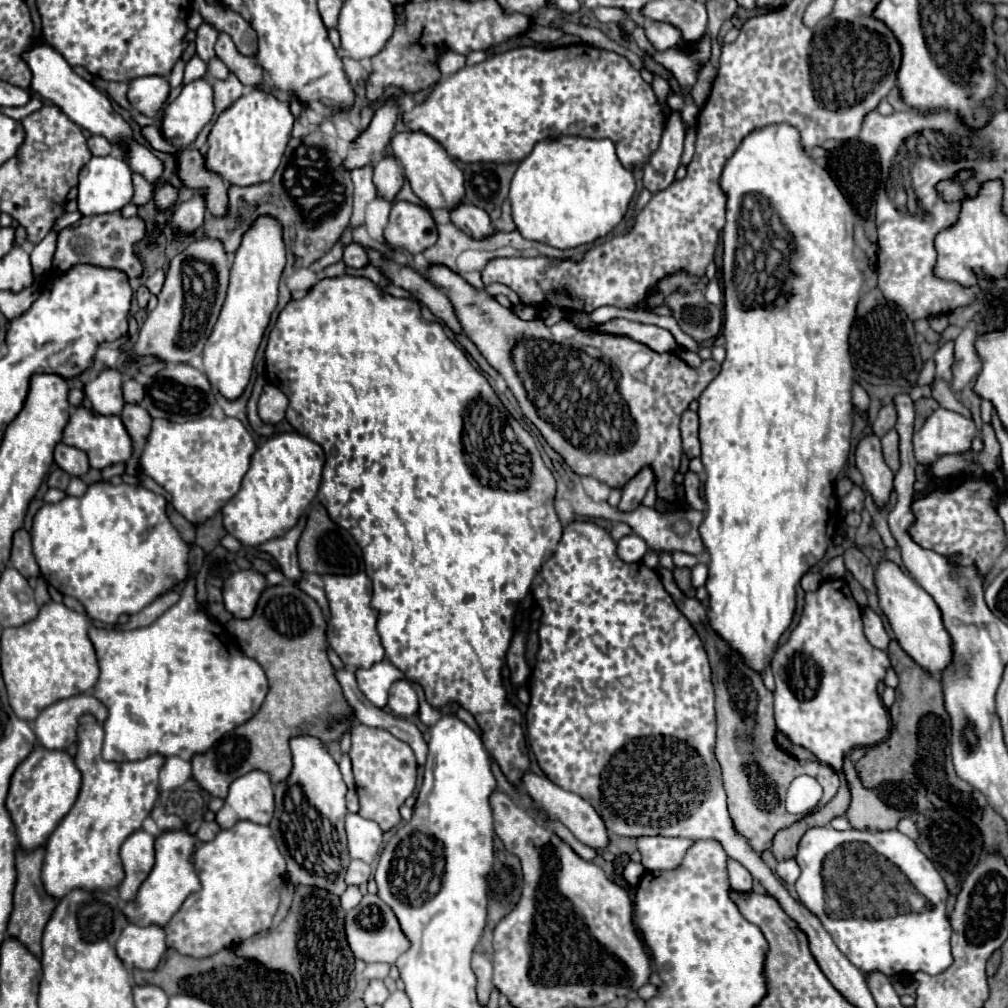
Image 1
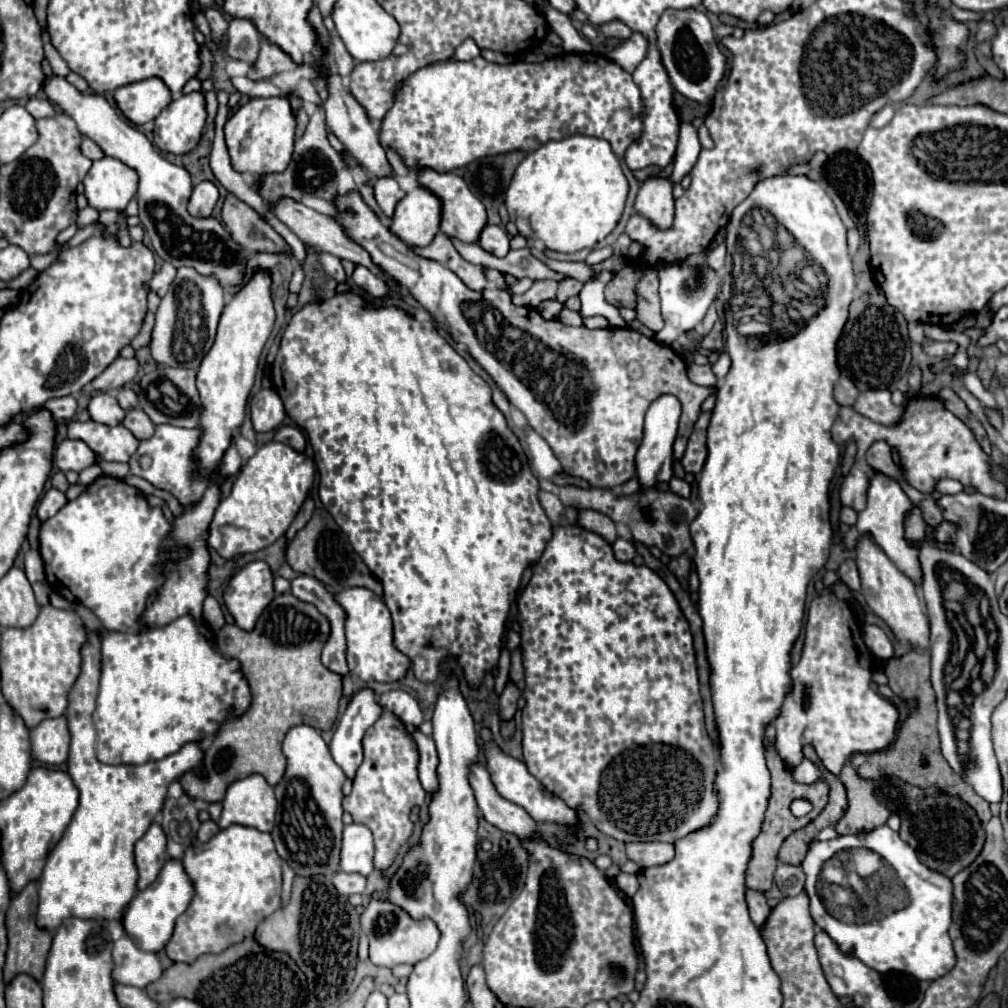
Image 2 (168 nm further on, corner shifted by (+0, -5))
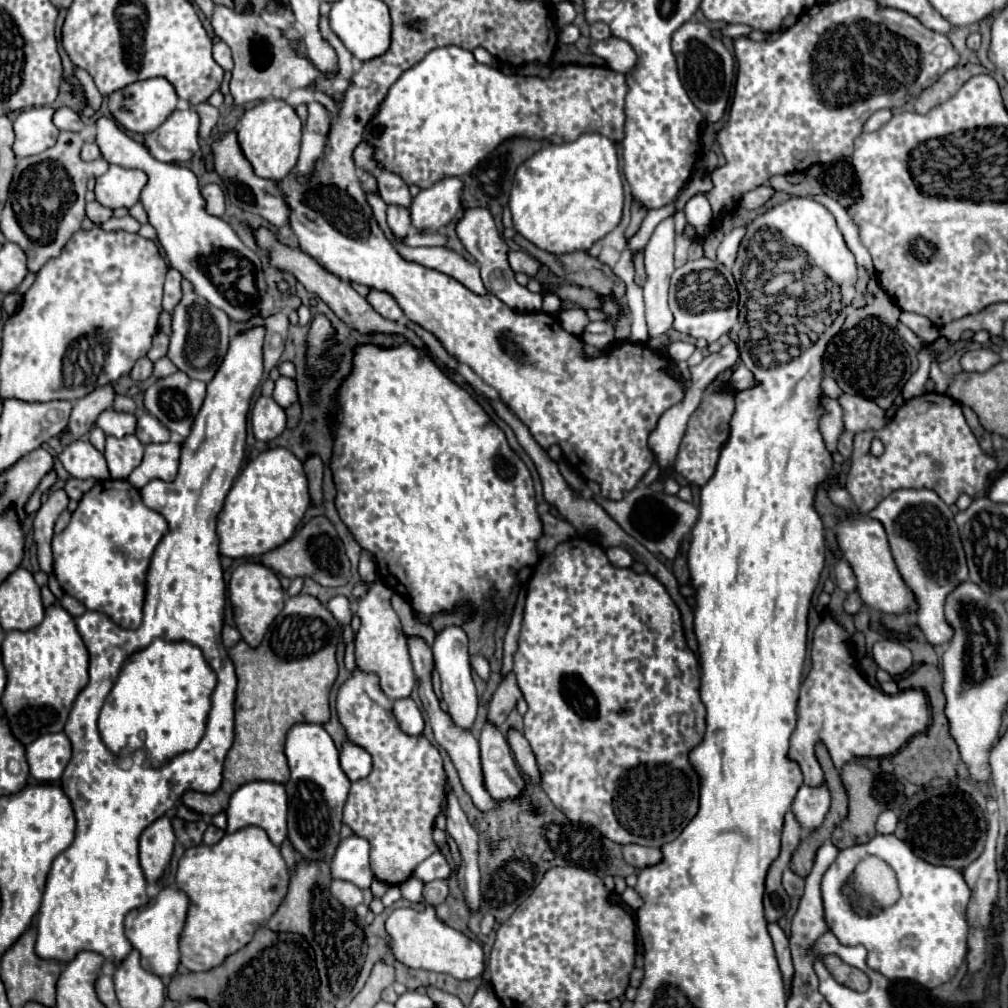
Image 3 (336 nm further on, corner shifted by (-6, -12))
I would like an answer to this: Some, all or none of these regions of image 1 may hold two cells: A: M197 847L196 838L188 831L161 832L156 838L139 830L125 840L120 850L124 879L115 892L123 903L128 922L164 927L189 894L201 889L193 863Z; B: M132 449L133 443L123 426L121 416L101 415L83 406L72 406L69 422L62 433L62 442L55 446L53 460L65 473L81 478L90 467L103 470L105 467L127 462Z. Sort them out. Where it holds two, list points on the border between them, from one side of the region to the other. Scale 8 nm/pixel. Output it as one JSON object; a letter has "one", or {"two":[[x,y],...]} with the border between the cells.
{"A":{"two":[[156,838],[153,841],[154,863],[138,887],[135,896],[123,904]]},"B":{"two":[[62,442],[79,448],[86,455],[90,466]]}}

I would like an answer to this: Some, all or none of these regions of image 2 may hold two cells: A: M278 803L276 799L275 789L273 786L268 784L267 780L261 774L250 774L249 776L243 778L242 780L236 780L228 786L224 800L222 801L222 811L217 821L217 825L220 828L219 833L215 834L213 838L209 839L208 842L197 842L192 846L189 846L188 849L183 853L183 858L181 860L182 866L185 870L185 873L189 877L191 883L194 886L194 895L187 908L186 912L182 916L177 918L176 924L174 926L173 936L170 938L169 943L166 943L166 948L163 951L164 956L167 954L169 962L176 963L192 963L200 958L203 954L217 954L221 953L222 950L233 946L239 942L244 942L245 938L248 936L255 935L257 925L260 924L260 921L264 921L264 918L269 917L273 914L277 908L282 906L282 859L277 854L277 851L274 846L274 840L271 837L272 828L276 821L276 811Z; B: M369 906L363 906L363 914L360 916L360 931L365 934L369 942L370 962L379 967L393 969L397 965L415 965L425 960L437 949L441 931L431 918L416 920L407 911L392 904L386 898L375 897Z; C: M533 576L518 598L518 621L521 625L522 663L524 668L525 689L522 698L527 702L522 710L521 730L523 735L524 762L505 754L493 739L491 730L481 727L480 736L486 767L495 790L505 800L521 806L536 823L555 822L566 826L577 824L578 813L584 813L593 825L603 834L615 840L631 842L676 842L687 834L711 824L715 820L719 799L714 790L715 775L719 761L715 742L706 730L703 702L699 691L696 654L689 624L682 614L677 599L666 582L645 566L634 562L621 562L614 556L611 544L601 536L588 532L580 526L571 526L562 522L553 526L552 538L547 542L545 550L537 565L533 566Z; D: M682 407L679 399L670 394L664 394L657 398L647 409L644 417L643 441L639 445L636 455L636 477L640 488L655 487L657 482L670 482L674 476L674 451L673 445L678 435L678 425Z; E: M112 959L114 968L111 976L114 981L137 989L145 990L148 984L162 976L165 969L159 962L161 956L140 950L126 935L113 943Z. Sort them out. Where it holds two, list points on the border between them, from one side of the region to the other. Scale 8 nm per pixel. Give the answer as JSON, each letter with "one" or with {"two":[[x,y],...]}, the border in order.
{"A":{"two":[[220,829],[231,824],[241,824],[269,833]]},"B":"one","C":{"two":[[524,762],[528,771],[550,793],[560,797],[578,812]]},"D":"one","E":"one"}

